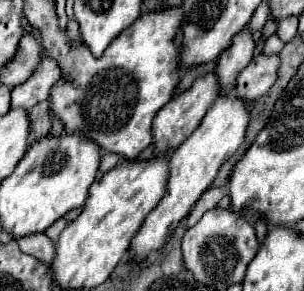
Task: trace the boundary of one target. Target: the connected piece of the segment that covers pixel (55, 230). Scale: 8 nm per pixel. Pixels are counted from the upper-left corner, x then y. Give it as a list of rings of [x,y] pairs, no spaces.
[[[73,209],[73,211],[69,211],[69,215],[65,215],[65,217],[61,217],[57,223],[53,223],[45,233],[47,233],[47,237],[53,241],[53,243],[57,243],[59,241],[59,235],[61,235],[61,231],[73,221],[73,219],[77,219],[77,215],[81,213],[81,209]]]

